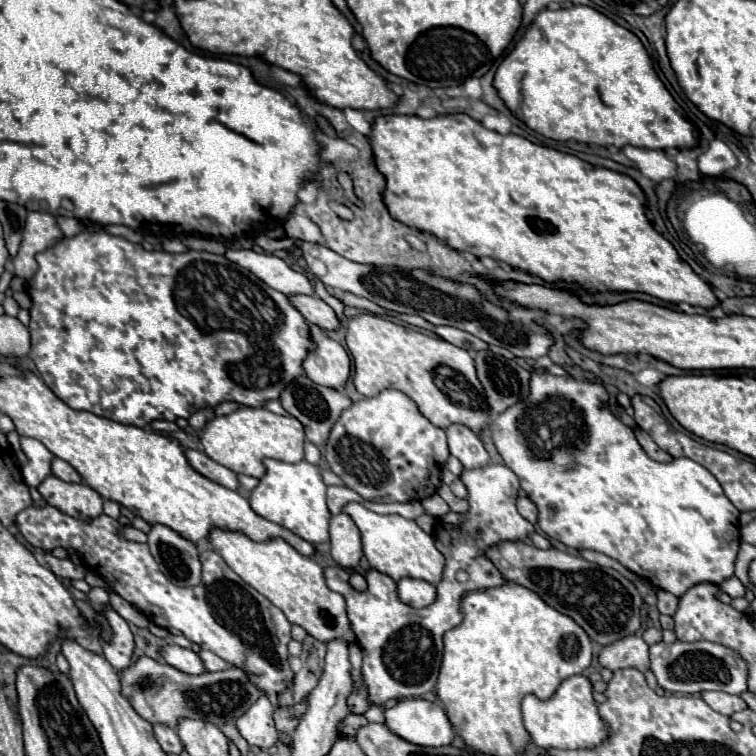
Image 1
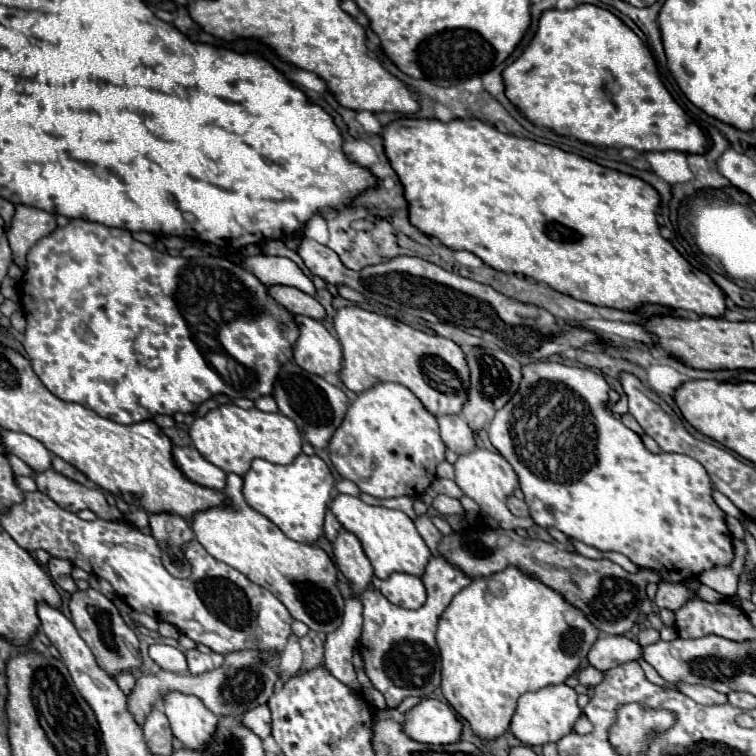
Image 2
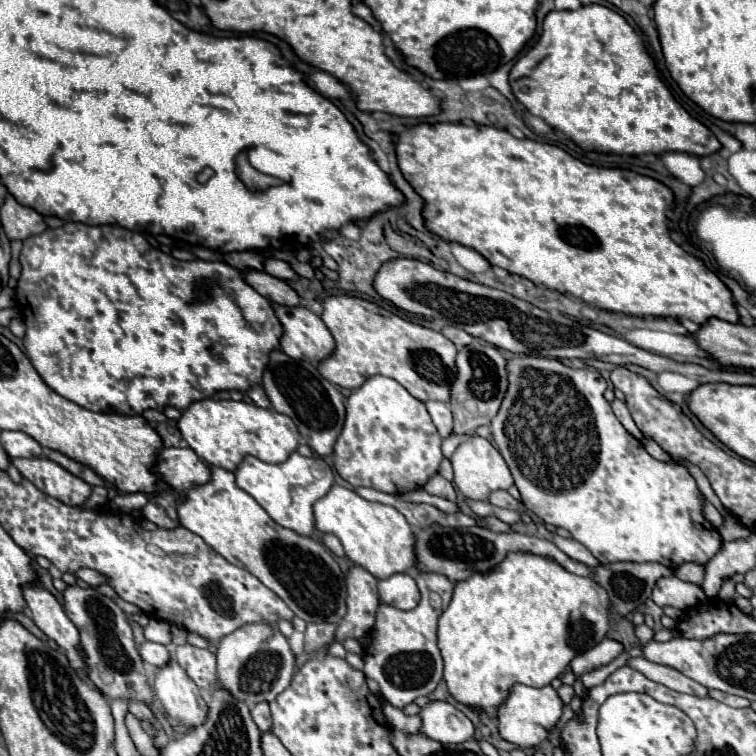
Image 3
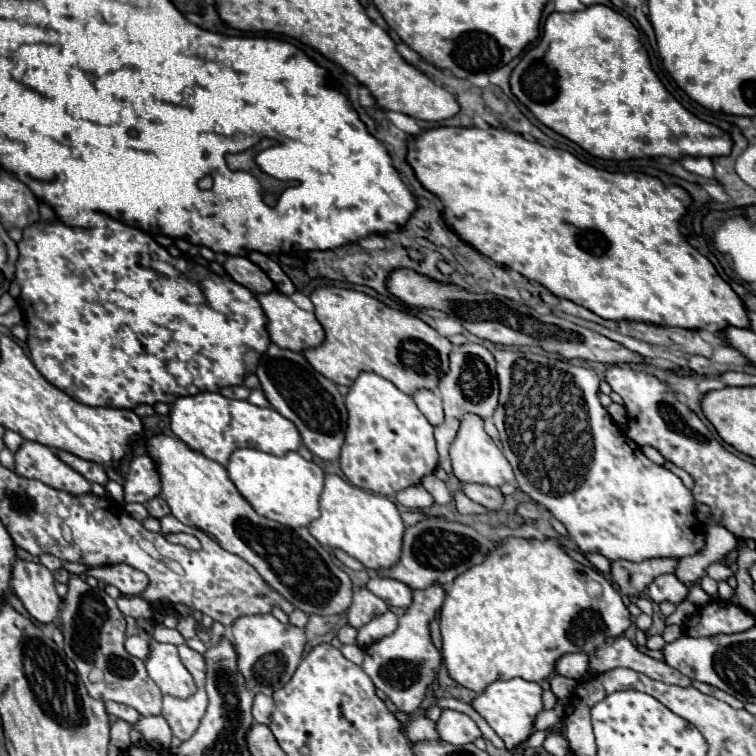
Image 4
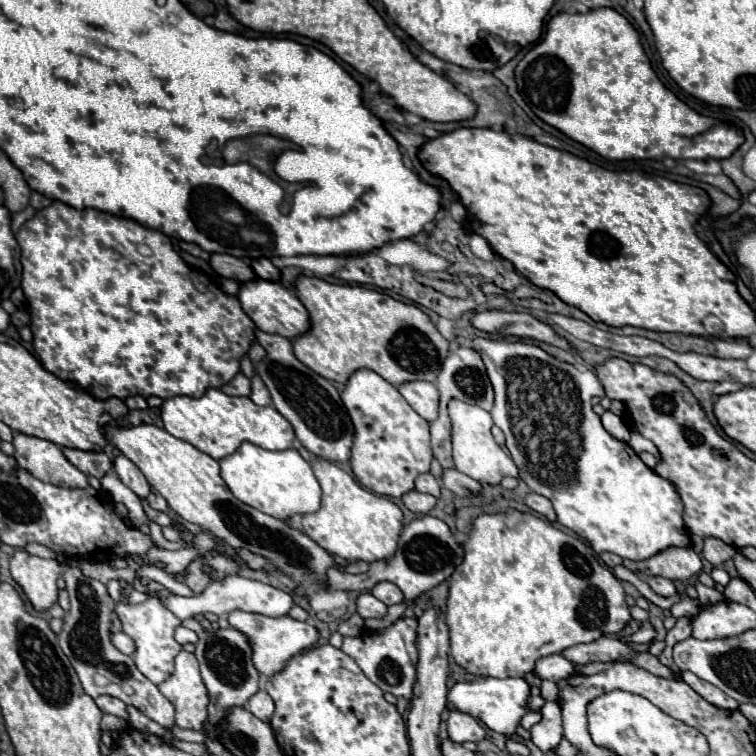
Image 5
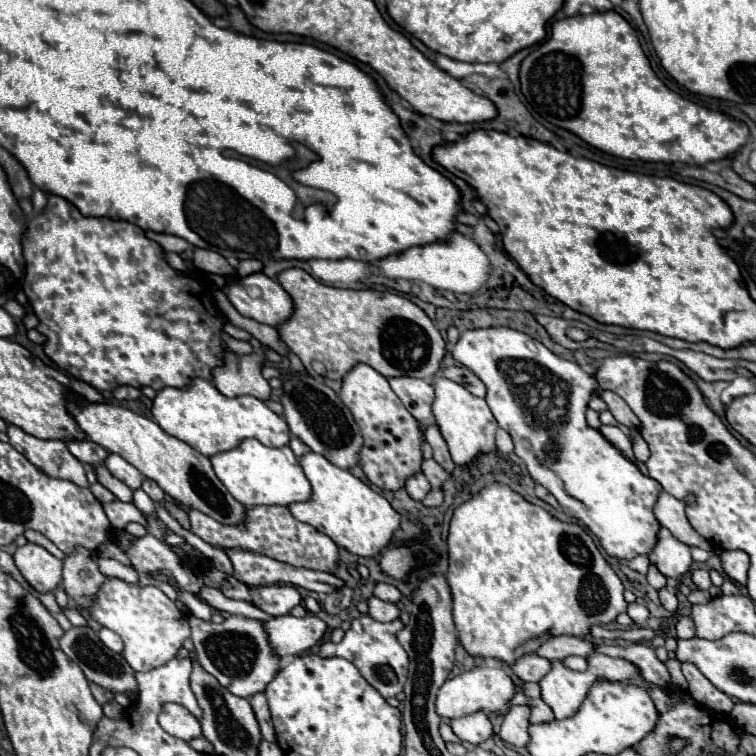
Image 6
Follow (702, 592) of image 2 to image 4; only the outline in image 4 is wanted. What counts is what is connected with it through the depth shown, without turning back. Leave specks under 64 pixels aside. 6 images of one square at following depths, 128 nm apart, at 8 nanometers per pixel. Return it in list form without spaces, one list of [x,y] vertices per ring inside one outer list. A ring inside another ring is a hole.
[[[662,574],[656,580],[652,580],[652,584],[648,586],[648,596],[654,602],[672,602],[672,604],[680,604],[688,594],[688,588],[674,576],[674,574]]]

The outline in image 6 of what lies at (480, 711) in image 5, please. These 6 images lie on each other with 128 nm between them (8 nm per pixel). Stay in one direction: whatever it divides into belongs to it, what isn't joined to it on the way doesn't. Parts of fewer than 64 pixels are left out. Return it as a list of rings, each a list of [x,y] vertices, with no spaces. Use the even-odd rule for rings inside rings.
[[[484,666],[484,668],[472,668],[468,672],[462,672],[454,678],[448,678],[438,694],[436,694],[436,714],[440,718],[446,720],[454,720],[454,718],[462,718],[468,714],[474,714],[478,710],[484,712],[508,712],[510,708],[510,698],[514,696],[516,686],[510,680],[510,676],[506,674],[506,670],[502,666]]]

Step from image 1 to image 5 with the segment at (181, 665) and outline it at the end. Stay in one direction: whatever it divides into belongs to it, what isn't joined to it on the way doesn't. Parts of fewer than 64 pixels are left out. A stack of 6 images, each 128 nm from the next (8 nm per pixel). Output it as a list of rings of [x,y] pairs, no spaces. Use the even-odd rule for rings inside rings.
[[[112,632],[112,644],[122,652],[122,654],[132,654],[134,652],[134,644],[132,640],[128,640],[128,636],[124,636],[124,632]]]

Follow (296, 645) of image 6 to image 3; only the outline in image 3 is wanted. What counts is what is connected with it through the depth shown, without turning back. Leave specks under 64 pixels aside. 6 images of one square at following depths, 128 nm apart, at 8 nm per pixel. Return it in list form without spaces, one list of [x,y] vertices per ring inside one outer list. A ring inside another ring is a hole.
[[[254,622],[238,628],[236,632],[224,636],[218,644],[218,684],[224,684],[234,698],[244,700],[250,708],[256,702],[272,702],[292,680],[296,672],[296,656],[286,640],[286,636],[268,622]]]

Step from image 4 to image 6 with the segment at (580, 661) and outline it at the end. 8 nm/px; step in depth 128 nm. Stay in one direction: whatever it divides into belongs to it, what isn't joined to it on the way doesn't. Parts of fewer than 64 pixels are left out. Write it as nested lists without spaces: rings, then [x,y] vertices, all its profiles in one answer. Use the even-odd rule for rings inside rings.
[[[526,654],[526,656],[520,656],[514,664],[508,666],[520,680],[524,682],[540,682],[540,676],[544,676],[550,668],[550,662],[540,658],[540,656],[532,656],[532,654]]]

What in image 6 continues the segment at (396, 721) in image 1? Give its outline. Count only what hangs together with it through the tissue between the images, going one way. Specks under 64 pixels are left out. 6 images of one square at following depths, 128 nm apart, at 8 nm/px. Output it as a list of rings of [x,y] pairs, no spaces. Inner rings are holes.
[[[476,712],[470,716],[462,716],[450,722],[452,732],[462,740],[462,742],[472,742],[472,744],[482,744],[492,736],[492,724],[486,712]]]

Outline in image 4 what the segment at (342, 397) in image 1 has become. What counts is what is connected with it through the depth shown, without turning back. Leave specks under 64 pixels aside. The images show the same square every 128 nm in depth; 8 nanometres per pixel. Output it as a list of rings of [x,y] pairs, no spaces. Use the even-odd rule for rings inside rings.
[[[270,344],[262,354],[256,376],[260,378],[260,386],[272,408],[298,428],[304,446],[322,460],[338,460],[342,442],[346,438],[348,414],[336,384],[316,372],[300,352],[284,350],[276,344]]]

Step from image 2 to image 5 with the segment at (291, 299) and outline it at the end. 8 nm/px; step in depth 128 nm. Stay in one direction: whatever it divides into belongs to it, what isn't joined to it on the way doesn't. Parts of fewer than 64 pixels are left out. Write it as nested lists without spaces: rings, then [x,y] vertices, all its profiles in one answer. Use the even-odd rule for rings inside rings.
[[[210,254],[210,266],[220,276],[232,278],[236,282],[248,282],[248,280],[256,278],[254,270],[246,262],[242,262],[240,258],[234,258],[230,254]]]

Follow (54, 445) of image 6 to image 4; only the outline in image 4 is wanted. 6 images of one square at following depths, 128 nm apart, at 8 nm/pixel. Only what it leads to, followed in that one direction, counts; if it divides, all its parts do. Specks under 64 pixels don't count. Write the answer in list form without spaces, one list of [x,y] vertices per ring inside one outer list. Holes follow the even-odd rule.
[[[24,440],[24,444],[14,454],[14,472],[22,478],[40,480],[56,490],[70,494],[90,492],[90,482],[64,464],[48,446]]]

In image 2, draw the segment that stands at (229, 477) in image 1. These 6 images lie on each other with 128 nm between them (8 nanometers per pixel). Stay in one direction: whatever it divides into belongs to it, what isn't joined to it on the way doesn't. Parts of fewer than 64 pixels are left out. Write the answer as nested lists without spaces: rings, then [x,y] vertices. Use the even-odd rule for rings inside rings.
[[[174,446],[172,450],[172,458],[174,464],[178,466],[178,470],[194,484],[210,488],[210,490],[222,490],[224,488],[224,472],[220,468],[216,468],[214,464],[210,464],[208,460],[202,458],[202,454],[194,448],[194,446]]]

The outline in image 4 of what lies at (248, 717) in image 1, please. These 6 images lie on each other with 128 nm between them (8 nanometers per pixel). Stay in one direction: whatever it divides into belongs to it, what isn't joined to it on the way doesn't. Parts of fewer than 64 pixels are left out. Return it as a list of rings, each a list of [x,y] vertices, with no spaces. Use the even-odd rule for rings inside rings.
[[[256,694],[256,698],[254,698],[254,706],[252,706],[252,718],[254,718],[254,722],[270,724],[272,710],[274,710],[274,702],[272,702],[272,698],[266,696],[266,694]]]

